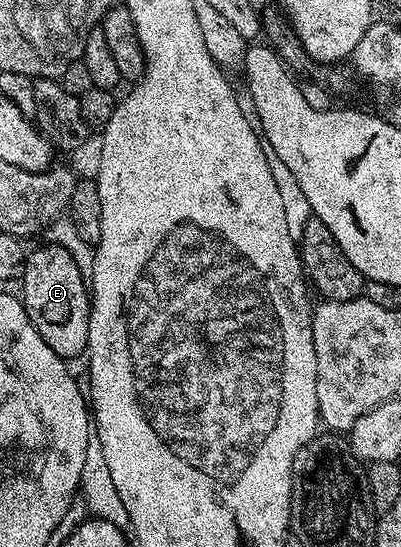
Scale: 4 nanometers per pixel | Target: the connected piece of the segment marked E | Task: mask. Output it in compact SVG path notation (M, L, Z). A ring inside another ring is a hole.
M53 243L32 249L26 257L21 285L20 300L48 347L65 361L72 361L78 355L83 356L87 345L91 297L86 279L67 249Z

